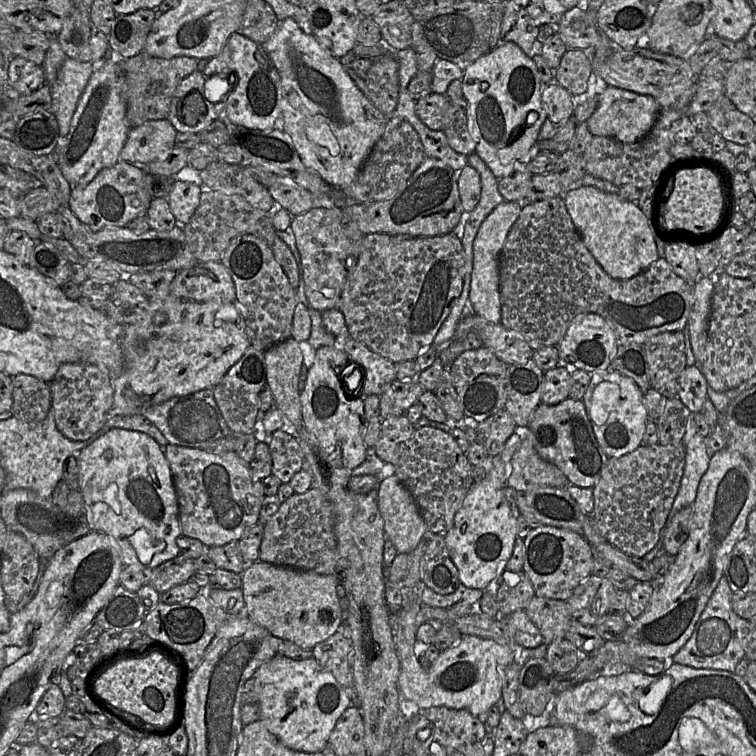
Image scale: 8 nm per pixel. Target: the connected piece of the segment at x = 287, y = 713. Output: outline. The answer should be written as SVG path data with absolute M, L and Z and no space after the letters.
M280 653L253 674L260 718L267 729L288 748L317 752L328 745L338 719L352 704L352 694L312 656L296 660Z

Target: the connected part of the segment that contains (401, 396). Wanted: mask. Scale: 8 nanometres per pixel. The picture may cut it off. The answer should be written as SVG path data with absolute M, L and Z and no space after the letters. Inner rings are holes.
M395 379L380 396L380 418L402 416L413 404L418 402L426 391L417 380L399 381Z

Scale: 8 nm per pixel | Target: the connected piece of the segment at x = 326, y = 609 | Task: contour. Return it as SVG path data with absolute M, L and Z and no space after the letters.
M255 561L242 572L244 613L282 640L310 649L332 636L343 622L341 599L336 594L339 577Z

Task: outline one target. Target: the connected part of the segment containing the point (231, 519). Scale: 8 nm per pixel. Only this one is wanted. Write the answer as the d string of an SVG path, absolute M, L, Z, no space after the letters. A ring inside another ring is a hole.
M167 444L163 447L177 494L183 536L198 539L207 548L238 541L259 522L264 497L261 480L251 475L249 464L235 451L220 454L206 449Z

